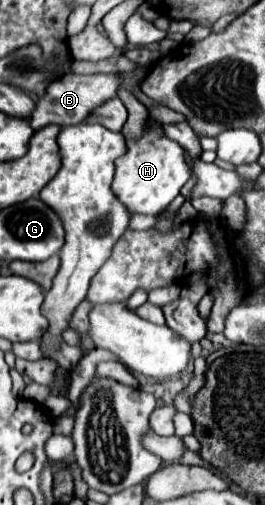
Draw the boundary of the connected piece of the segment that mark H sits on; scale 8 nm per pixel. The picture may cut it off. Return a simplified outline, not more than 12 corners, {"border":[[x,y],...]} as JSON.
{"border":[[159,123],[127,141],[113,191],[131,215],[157,215],[191,169]]}

